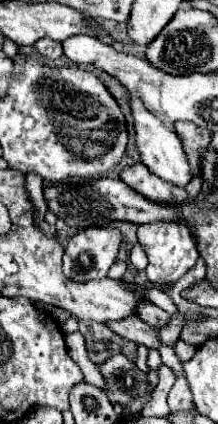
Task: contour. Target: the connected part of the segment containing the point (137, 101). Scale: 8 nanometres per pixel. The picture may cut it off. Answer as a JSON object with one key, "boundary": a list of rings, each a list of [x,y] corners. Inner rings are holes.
{"boundary":[[[129,94],[127,96],[129,100],[129,106],[131,106],[131,112],[133,112],[133,126],[135,126],[135,146],[137,146],[137,152],[141,156],[141,162],[151,170],[155,172],[159,178],[171,182],[171,184],[177,184],[179,188],[185,188],[191,180],[191,174],[189,174],[189,162],[187,162],[187,156],[183,152],[183,146],[181,146],[181,140],[179,136],[167,128],[161,120],[157,120],[141,102],[141,98]]]}

